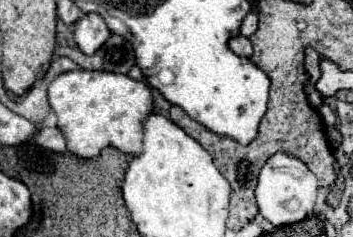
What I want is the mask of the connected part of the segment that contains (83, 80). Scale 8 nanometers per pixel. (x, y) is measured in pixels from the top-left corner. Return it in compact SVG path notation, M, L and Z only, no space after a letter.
M67 71L49 85L49 105L57 115L57 127L65 135L67 149L81 157L97 157L99 149L115 147L127 155L139 155L143 121L151 113L151 89L129 75L107 71Z

